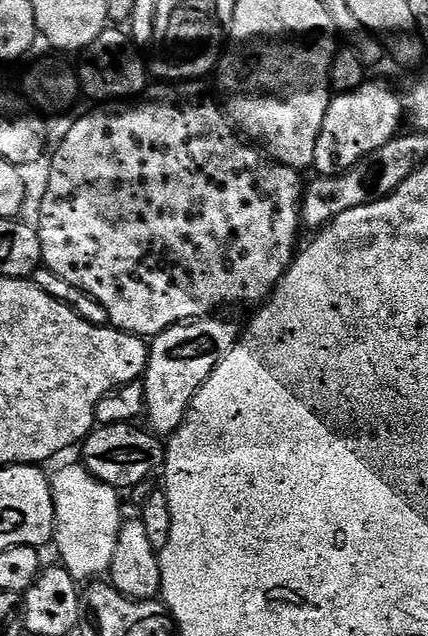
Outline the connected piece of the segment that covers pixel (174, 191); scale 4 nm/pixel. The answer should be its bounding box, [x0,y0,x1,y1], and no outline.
[38,83,305,339]

